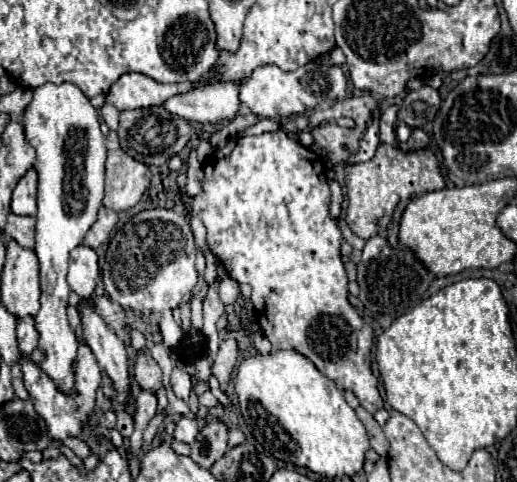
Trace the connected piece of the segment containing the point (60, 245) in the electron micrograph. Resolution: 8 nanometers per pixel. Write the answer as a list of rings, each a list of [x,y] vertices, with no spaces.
[[[46,82],[34,88],[34,98],[24,110],[22,126],[28,144],[36,150],[34,168],[38,172],[38,224],[34,250],[40,260],[42,296],[36,328],[40,332],[40,350],[46,352],[46,360],[40,368],[58,384],[58,388],[70,392],[74,384],[72,362],[76,358],[78,340],[66,318],[70,296],[70,286],[66,282],[68,254],[82,244],[102,206],[106,146],[100,132],[98,110],[82,90],[70,82]]]

